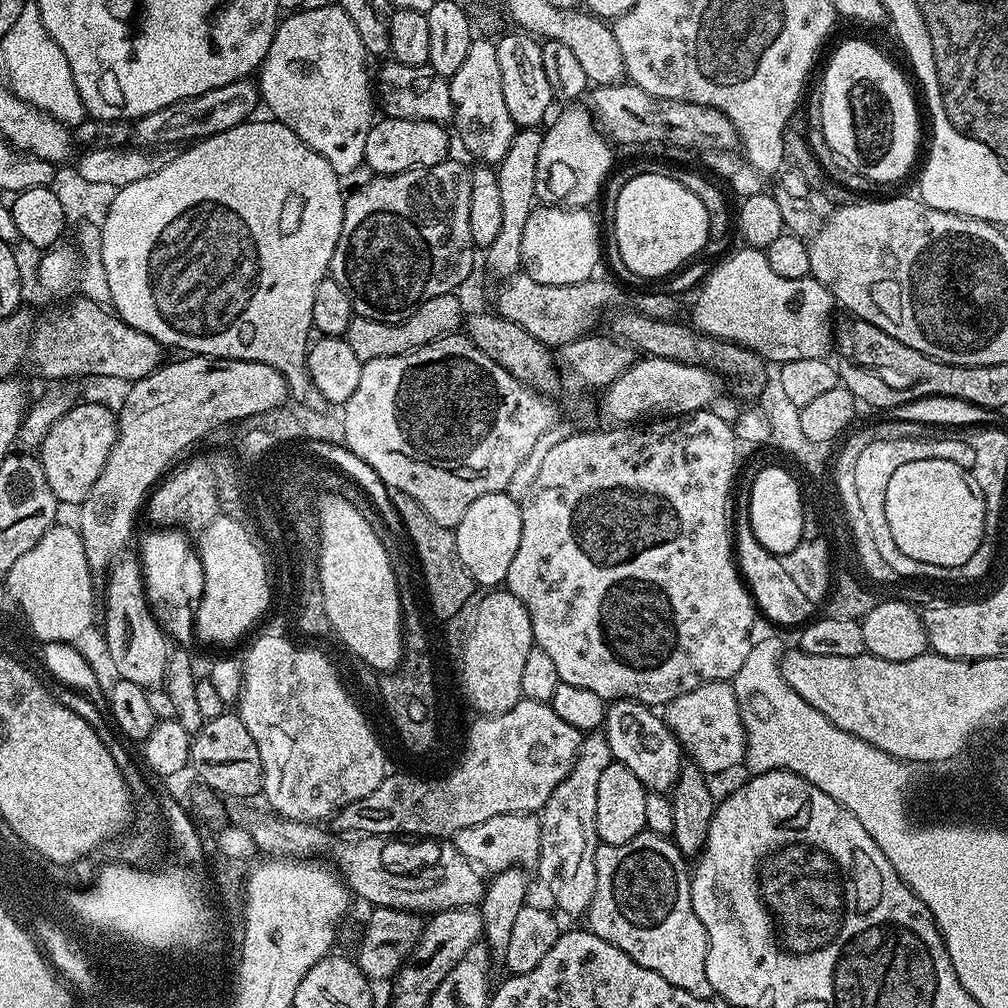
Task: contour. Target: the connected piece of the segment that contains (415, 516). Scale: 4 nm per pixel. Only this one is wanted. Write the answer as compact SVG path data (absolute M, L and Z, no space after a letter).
M391 490L390 498L390 504L400 515L403 535L408 535L408 540L416 551L415 563L418 565L419 575L420 572L424 575L424 584L428 587L428 604L439 621L445 622L461 610L474 589L472 576L466 566L462 566L462 558L458 558L455 531L446 526L438 526L438 522L434 522L434 518L430 518L430 514L426 514L426 510L422 510L422 506L418 506L418 502L410 498L410 494L402 494L402 490Z

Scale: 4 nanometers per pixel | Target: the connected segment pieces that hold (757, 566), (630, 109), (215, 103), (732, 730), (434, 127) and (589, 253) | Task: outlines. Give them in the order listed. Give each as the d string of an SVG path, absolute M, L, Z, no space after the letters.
M747 491L735 493L730 523L734 533L736 566L740 569L740 575L744 583L748 585L748 592L753 598L755 607L762 613L763 619L765 616L766 619L773 620L776 624L796 624L795 626L811 621L814 616L812 613L814 603L798 590L796 583L786 574L780 557L766 550L766 546L762 546L762 542L754 538L754 530L750 526Z
M631 82L593 87L587 93L586 104L604 135L617 145L660 144L669 140L676 148L721 148L728 152L740 144L735 126L718 110L685 100L667 100L664 95L646 94L646 90Z
M251 79L235 80L218 90L206 90L206 94L174 102L162 110L154 110L154 114L140 117L134 124L134 136L144 146L180 146L185 142L199 142L245 123L260 103L260 93Z
M727 680L706 682L678 698L663 709L668 729L680 741L687 759L696 764L705 774L728 772L745 763L748 755L748 736L744 732L738 698Z
M385 115L383 119L377 119L370 134L366 134L364 164L369 168L369 173L377 176L393 176L415 168L438 166L442 161L449 159L449 129L445 125L429 120L394 118L390 115Z
M537 206L526 218L526 231L522 234L523 271L530 278L550 286L591 280L597 275L596 263L602 260L602 235L588 208L557 208Z

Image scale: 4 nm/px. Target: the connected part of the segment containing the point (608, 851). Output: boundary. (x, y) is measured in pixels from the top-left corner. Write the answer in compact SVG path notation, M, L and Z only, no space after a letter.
M645 830L622 846L599 844L594 898L587 920L587 931L610 942L610 946L618 946L638 966L662 974L670 986L678 986L694 998L713 999L706 974L708 935L694 914L690 864L669 837Z

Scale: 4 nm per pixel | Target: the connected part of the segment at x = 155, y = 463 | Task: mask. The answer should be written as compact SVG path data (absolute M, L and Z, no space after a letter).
M188 354L183 357L185 360L176 360L165 362L161 364L160 369L152 372L146 378L135 381L131 385L132 388L124 396L124 405L118 408L118 419L116 422L116 441L110 450L110 458L106 458L106 466L102 466L102 474L98 474L98 482L94 482L94 486L90 486L90 494L86 494L86 498L78 506L80 517L74 521L75 527L78 529L80 537L82 538L82 546L86 550L86 562L90 566L93 574L107 573L111 568L112 563L116 561L119 556L125 551L124 548L128 543L130 545L134 540L134 533L132 531L136 528L136 511L145 507L149 493L156 488L158 481L183 457L183 452L187 450L191 444L196 444L204 435L207 434L211 428L216 428L219 424L227 425L229 422L235 422L247 418L248 415L261 414L262 411L270 410L271 407L278 407L284 401L289 399L288 388L290 388L289 381L284 379L283 372L274 370L270 366L266 366L262 362L250 362L249 360L222 360L218 356L198 356L195 354Z

